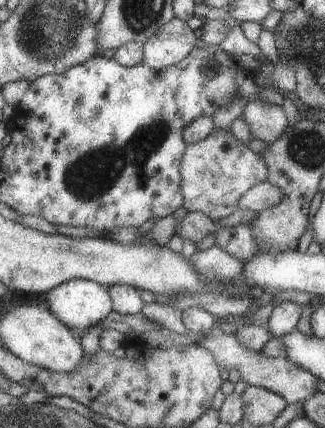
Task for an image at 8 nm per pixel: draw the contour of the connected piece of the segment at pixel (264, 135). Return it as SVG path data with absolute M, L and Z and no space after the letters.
M262 99L248 100L241 118L248 124L254 139L268 144L274 143L289 126L283 108Z

